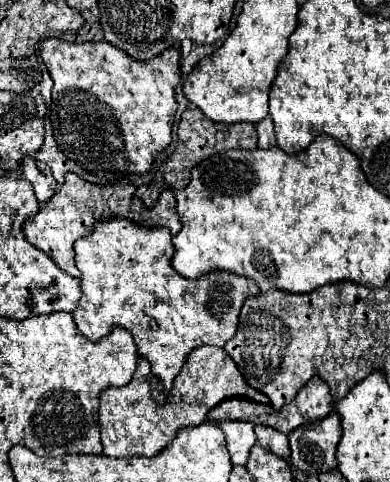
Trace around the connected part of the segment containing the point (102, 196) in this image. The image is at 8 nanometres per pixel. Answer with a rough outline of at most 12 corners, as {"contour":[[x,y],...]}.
{"contour":[[68,172],[28,218],[24,236],[80,278],[72,244],[96,218],[180,230],[174,190],[154,208],[136,186],[92,184]]}

